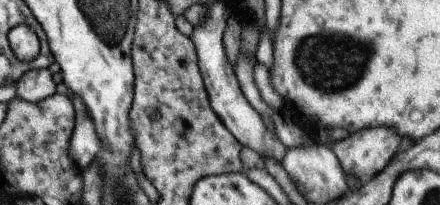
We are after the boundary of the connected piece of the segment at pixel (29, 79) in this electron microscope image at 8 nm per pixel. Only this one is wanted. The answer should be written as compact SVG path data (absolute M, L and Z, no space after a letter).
M49 68L30 70L16 83L16 96L26 102L40 102L56 93L57 85L52 80Z

